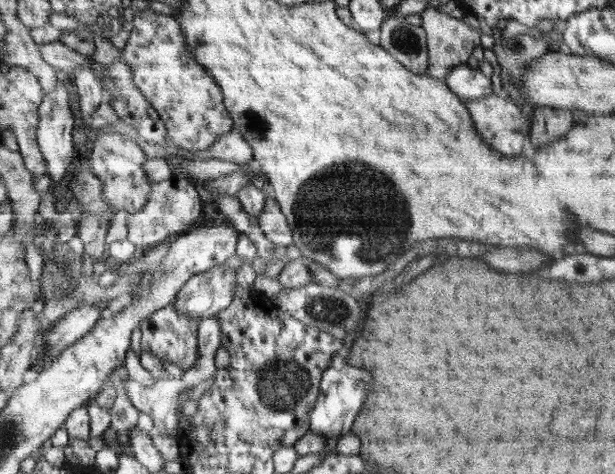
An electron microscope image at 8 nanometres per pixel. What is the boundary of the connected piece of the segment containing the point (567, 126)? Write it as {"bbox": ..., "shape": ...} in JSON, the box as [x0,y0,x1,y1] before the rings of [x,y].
{"bbox":[530,106,576,146],"shape":[[[539,106],[533,110],[532,130],[530,131],[530,146],[545,146],[555,142],[576,124],[573,112],[564,108]]]}

